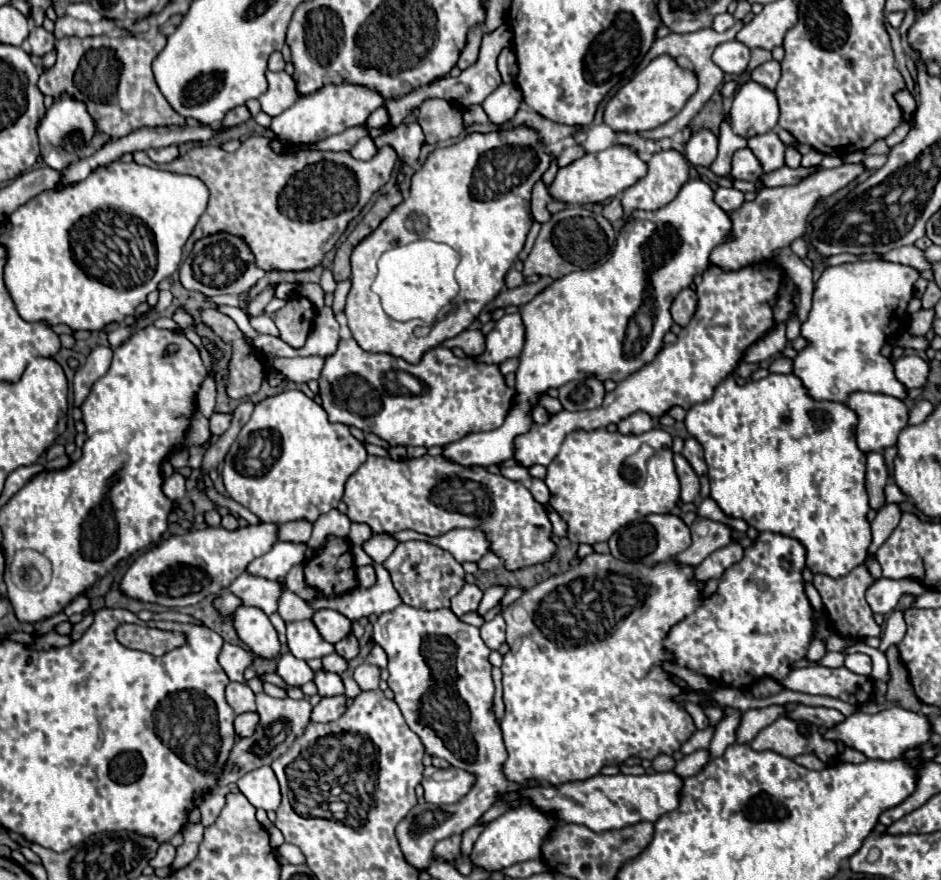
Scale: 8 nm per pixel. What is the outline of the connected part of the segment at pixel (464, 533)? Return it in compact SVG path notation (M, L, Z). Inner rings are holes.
M455 528L443 536L423 536L415 530L403 530L403 532L397 532L393 534L399 542L407 542L407 540L425 540L425 542L431 542L447 552L453 554L453 558L457 562L479 562L481 556L485 556L489 552L489 542L485 538L483 532L479 530L469 530L469 528Z

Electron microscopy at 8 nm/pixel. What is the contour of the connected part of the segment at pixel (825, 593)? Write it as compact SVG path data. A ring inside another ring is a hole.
M863 564L853 568L843 578L831 578L831 576L825 576L825 574L815 574L813 586L821 594L825 610L827 610L827 614L829 614L829 618L835 624L835 630L839 634L843 634L847 638L855 638L855 640L863 640L867 636L879 636L881 634L881 626L875 622L873 612L871 612L871 608L865 600L865 590L869 588L871 582L873 582L873 578Z

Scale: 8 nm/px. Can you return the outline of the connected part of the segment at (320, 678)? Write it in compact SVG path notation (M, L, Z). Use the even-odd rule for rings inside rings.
M319 670L315 674L315 684L319 688L319 696L337 696L337 694L343 694L343 682L341 682L339 674Z

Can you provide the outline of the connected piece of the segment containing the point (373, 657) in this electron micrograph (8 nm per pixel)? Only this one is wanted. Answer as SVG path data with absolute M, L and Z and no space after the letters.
M375 644L373 650L371 650L371 654L367 656L367 662L369 662L369 664L375 664L375 666L379 666L379 668L387 668L387 654L385 654L385 650Z

